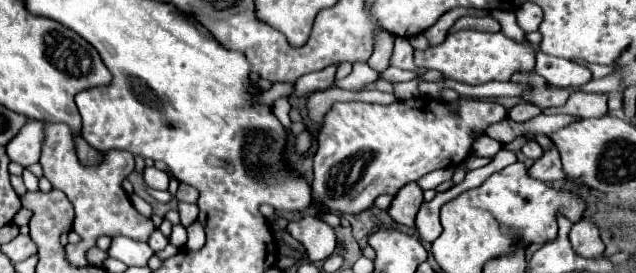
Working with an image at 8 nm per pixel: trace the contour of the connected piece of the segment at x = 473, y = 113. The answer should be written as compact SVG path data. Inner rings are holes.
M427 96L411 100L397 100L393 104L365 104L365 102L337 102L327 112L319 130L319 150L313 156L313 192L315 200L337 212L357 214L367 210L379 194L395 196L405 184L419 180L421 176L437 170L459 166L471 152L475 134L483 134L487 126L507 118L507 108L497 102L483 102L473 98L459 98L455 102L443 102Z

